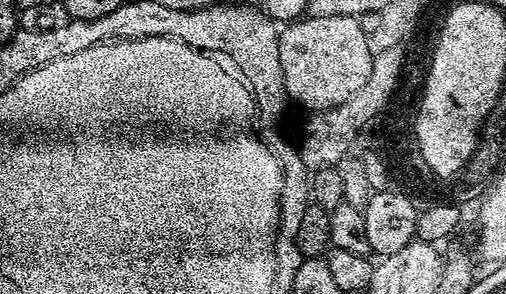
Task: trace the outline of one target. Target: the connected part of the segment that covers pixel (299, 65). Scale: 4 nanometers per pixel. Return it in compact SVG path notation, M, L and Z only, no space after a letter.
M306 16L281 29L279 62L287 94L293 103L302 104L310 112L333 109L366 84L374 50L361 24L355 16Z

